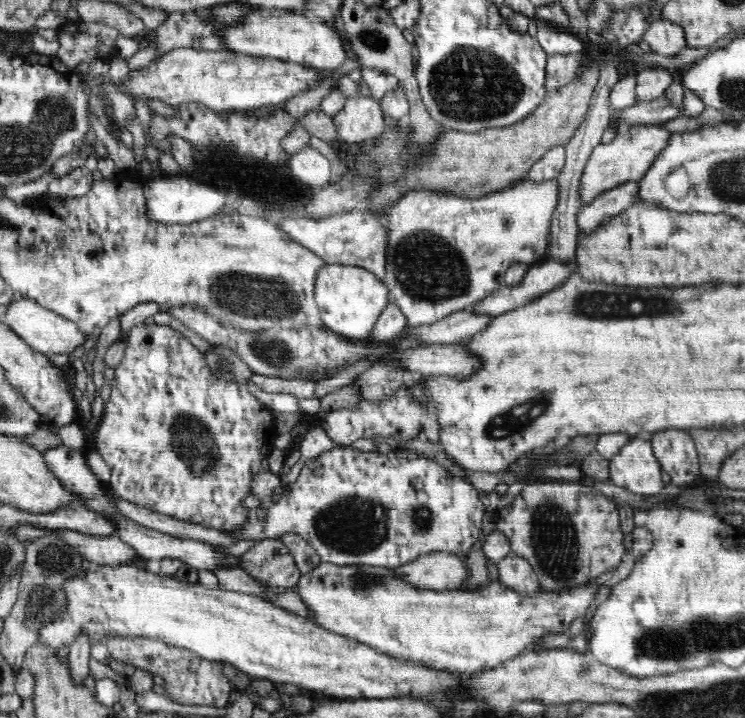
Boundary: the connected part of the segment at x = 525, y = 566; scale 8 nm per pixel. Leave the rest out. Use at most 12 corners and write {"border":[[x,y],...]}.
{"border":[[510,552],[499,582],[522,595],[541,588],[533,567]]}

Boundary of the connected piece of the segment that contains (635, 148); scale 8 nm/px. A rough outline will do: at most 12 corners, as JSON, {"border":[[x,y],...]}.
{"border":[[621,126],[580,177],[581,206],[639,181],[672,132]]}

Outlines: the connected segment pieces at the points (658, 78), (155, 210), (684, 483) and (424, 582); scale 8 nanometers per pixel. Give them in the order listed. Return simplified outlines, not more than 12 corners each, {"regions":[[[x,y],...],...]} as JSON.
{"regions":[[[663,68],[636,76],[636,100],[664,96],[674,76]],[[185,175],[148,180],[146,215],[186,225],[220,215],[229,196]],[[656,432],[661,469],[685,488],[701,474],[694,438]],[[423,555],[391,574],[424,590],[457,590],[466,555]]]}

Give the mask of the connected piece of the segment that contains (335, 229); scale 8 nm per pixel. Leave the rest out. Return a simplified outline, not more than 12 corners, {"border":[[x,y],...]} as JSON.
{"border":[[364,209],[280,220],[328,264],[386,274],[386,235]]}

